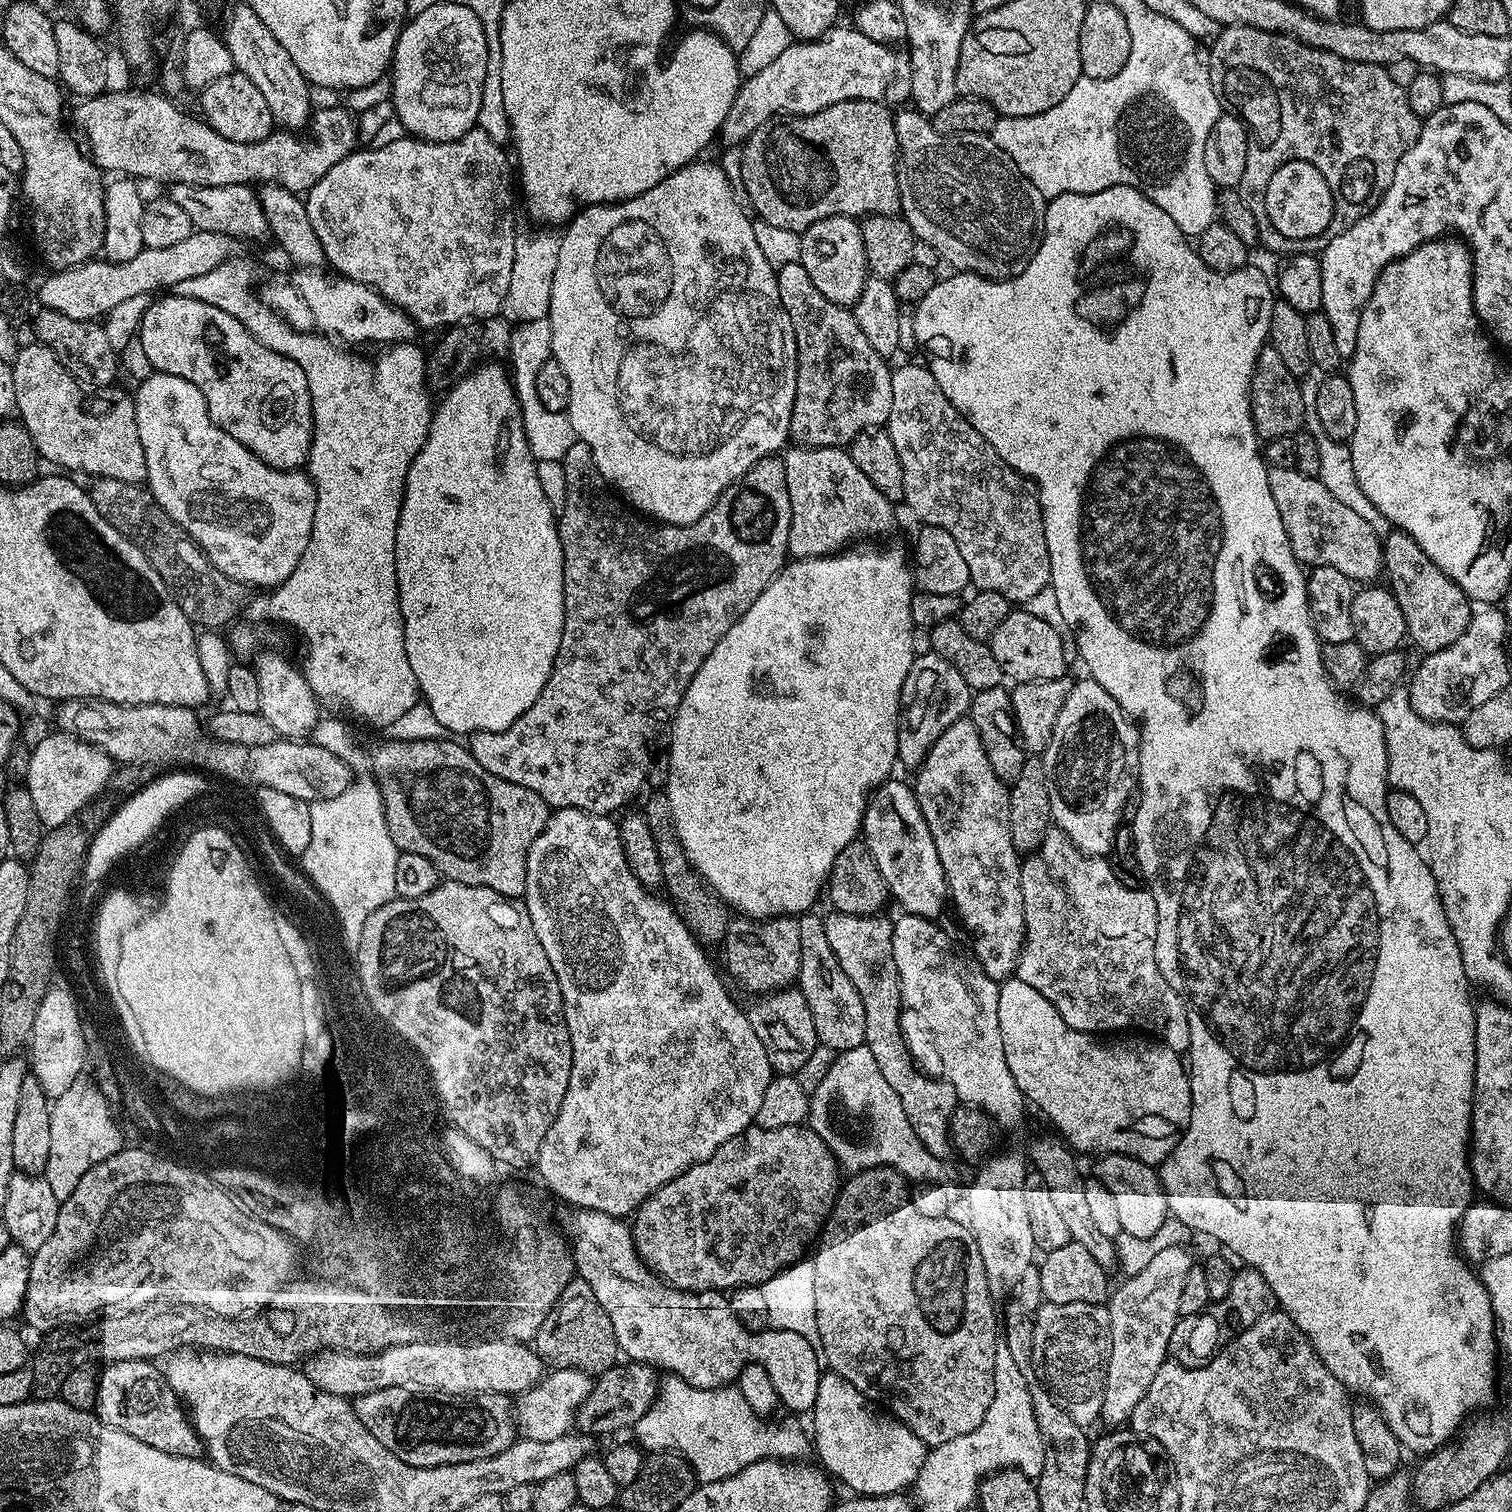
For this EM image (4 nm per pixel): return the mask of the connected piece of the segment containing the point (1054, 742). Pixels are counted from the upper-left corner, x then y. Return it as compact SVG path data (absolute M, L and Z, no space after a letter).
M1091 678L1076 680L1072 685L1062 710L1052 727L1050 742L1044 748L1042 759L1044 773L1050 786L1050 810L1055 827L1061 828L1088 856L1107 857L1113 851L1116 831L1120 828L1120 819L1124 816L1124 807L1128 799L1133 799L1138 788L1140 774L1140 729L1130 719L1127 712L1110 698L1102 686Z

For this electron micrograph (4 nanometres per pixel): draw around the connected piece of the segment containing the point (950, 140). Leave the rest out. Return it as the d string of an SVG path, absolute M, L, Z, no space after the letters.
M912 106L901 107L894 119L900 212L916 239L934 246L941 261L945 265L953 264L956 272L973 272L987 280L1008 280L1022 274L1030 258L1034 258L1044 234L1046 198L1025 178L1022 170L1010 162L1010 154L998 150L988 134L944 136L934 130L929 117Z

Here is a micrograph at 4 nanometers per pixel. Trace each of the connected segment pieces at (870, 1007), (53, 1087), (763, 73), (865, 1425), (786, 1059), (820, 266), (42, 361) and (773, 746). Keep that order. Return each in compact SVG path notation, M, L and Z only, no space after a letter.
M833 911L831 915L824 922L826 939L830 942L830 950L834 950L834 958L838 958L838 966L846 970L846 978L854 982L854 990L858 990L862 998L862 1010L866 1010L864 1044L870 1054L874 1054L874 1062L878 1062L878 1070L882 1078L886 1078L890 1090L898 1094L898 1102L902 1102L902 1110L906 1110L906 1118L922 1146L926 1146L930 1154L948 1158L954 1152L948 1135L948 1121L958 1107L956 1091L943 1078L931 1080L916 1072L908 1044L900 1037L902 1003L900 979L894 966L892 920L884 914L859 916Z
M54 991L49 994L48 998L43 1003L38 1002L38 1014L34 1017L34 1030L32 1031L32 1039L30 1041L30 1049L32 1048L32 1056L30 1055L30 1072L31 1075L36 1076L38 1083L42 1086L42 1090L49 1098L55 1098L66 1094L66 1089L72 1086L75 1082L75 1078L78 1075L78 1070L82 1069L82 1062L84 1056L84 1042L82 1033L79 1030L82 1028L82 1008L77 1000L71 997L70 994L66 994L62 991Z
M855 26L840 27L832 27L817 40L802 40L789 44L786 50L782 50L782 54L778 54L778 58L774 58L774 62L770 62L770 66L747 77L736 91L730 114L726 114L720 127L719 139L740 146L751 138L758 126L781 114L809 116L826 106L834 106L847 100L873 100L889 106L903 105L912 94L912 64L908 60L907 51L891 44L874 42L874 38L866 38L866 34L862 34Z
M828 1370L821 1375L810 1419L819 1463L829 1477L853 1488L857 1497L894 1496L915 1485L924 1465L925 1444L901 1420L877 1410L873 1401L867 1400L838 1373Z
M793 986L753 1000L756 1001L746 1008L748 1021L750 1026L754 1026L754 1034L758 1034L766 1050L766 1058L770 1058L773 1073L795 1076L802 1070L806 1058L810 1058L810 1054L814 1054L818 1047L814 1018L810 1015L810 1006L806 1006L806 998L800 993L799 987Z
M831 216L814 222L801 235L799 264L810 274L810 282L830 298L830 302L851 306L869 278L866 250L862 246L861 221L850 216Z
M39 342L25 343L16 359L12 361L12 377L14 378L14 405L21 424L26 426L30 438L34 438L34 446L41 456L50 458L50 462L58 462L62 470L69 473L85 472L89 478L105 476L121 479L124 482L143 485L148 479L146 474L146 454L142 450L142 438L138 438L136 425L136 402L117 386L103 389L102 394L92 394L87 400L85 389L58 362L56 355Z
M860 546L849 547L839 554L819 556L809 560L793 559L791 562L785 563L778 575L770 582L770 586L766 586L766 590L762 590L762 594L758 594L758 598L750 606L750 610L746 610L746 614L742 614L742 618L738 618L738 622L734 622L734 626L730 626L730 630L726 630L722 642L718 642L718 646L714 646L714 650L710 650L706 662L702 662L698 674L694 674L694 678L682 698L682 702L676 707L676 719L670 725L672 749L667 749L666 752L670 762L666 791L668 793L668 801L670 802L670 814L676 827L676 837L680 839L682 846L686 850L686 858L690 858L696 873L707 882L709 888L728 905L729 909L735 910L741 916L751 916L753 920L769 920L772 916L799 917L811 909L808 907L819 896L821 899L828 882L828 875L834 866L834 858L838 858L838 854L842 854L842 850L846 850L848 843L861 835L864 811L872 793L893 775L892 767L897 767L898 764L896 751L898 750L898 738L900 737L900 725L902 723L902 700L900 704L900 695L904 692L904 683L907 680L909 683L912 676L912 662L914 659L911 648L911 634L914 625L910 618L910 602L912 601L912 593L914 591L914 572L910 567L909 557L906 555L906 552L904 556L904 552L900 548L856 547Z

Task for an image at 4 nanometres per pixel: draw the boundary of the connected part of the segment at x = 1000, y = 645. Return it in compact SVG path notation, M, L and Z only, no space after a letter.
M1012 610L1002 621L1002 626L994 630L990 647L1009 681L1053 680L1069 671L1068 656L1064 653L1064 640L1060 635L1061 629L1050 626L1050 622L1042 622L1042 618L1034 618L1034 614L1026 610Z

